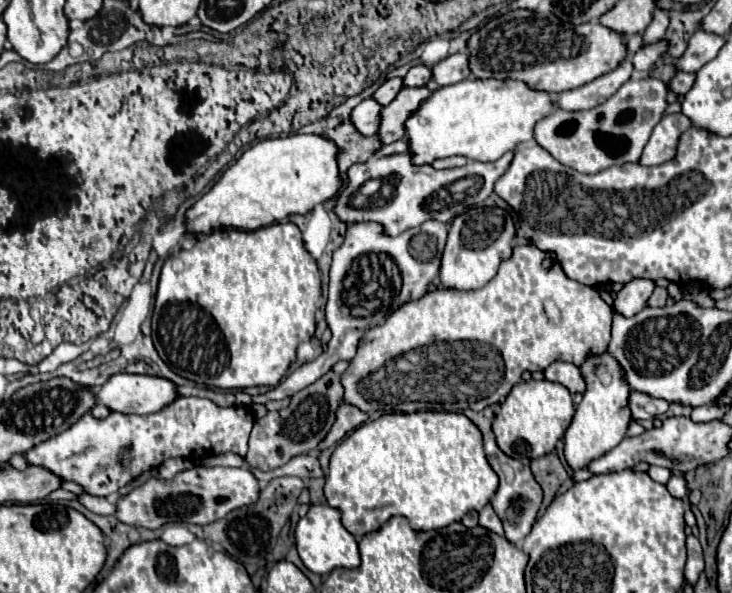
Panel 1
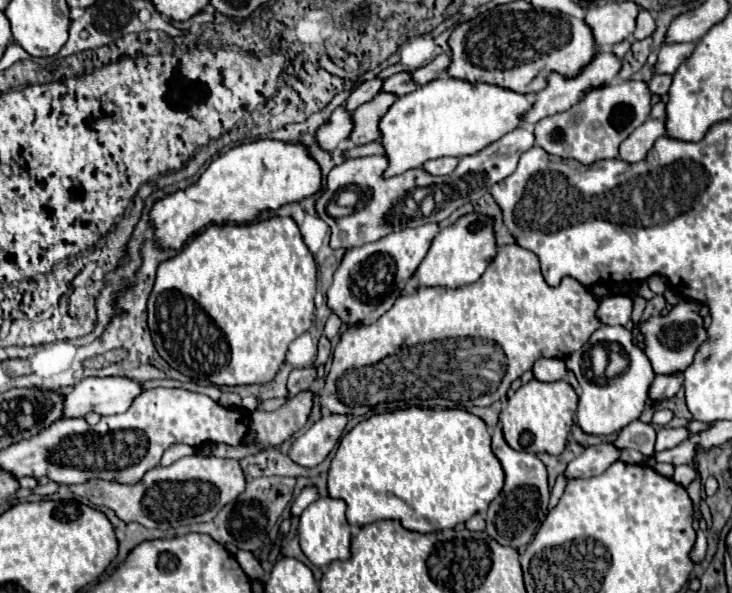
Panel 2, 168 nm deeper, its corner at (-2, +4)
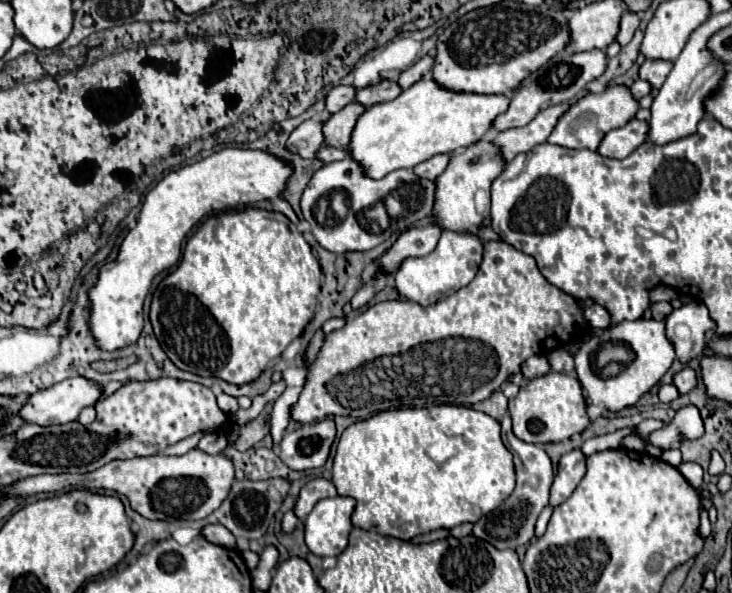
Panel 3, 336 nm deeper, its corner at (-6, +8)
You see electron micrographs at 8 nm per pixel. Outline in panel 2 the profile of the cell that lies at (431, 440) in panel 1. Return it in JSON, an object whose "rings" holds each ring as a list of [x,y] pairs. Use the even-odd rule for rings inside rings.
{"rings":[[[406,408],[370,416],[346,432],[338,444],[328,472],[328,492],[346,502],[350,526],[368,526],[378,520],[400,520],[404,528],[416,532],[438,532],[466,522],[478,512],[486,512],[504,486],[504,472],[490,450],[486,424],[464,410],[424,410]]]}

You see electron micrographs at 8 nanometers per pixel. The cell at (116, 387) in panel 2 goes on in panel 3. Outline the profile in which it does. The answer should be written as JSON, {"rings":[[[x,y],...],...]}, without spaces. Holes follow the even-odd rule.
{"rings":[[[82,376],[76,378],[68,378],[62,380],[50,388],[38,390],[32,396],[28,396],[28,400],[22,404],[20,408],[20,418],[26,424],[38,424],[38,426],[52,426],[52,424],[68,424],[78,420],[78,414],[82,408],[86,406],[94,406],[98,402],[100,396],[100,386],[96,382],[90,382]]]}

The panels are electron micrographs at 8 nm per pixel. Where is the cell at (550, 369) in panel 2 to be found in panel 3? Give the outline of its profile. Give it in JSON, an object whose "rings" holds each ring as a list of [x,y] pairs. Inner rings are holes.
{"rings":[[[532,356],[528,358],[522,366],[520,366],[520,372],[524,378],[538,378],[538,376],[544,376],[546,372],[550,372],[550,364],[544,356]]]}

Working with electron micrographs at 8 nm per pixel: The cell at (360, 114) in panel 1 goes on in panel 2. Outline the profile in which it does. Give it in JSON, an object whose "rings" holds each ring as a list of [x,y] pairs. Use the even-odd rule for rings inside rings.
{"rings":[[[338,106],[316,136],[324,150],[334,150],[348,140],[348,132],[352,132],[352,114],[344,106]]]}

